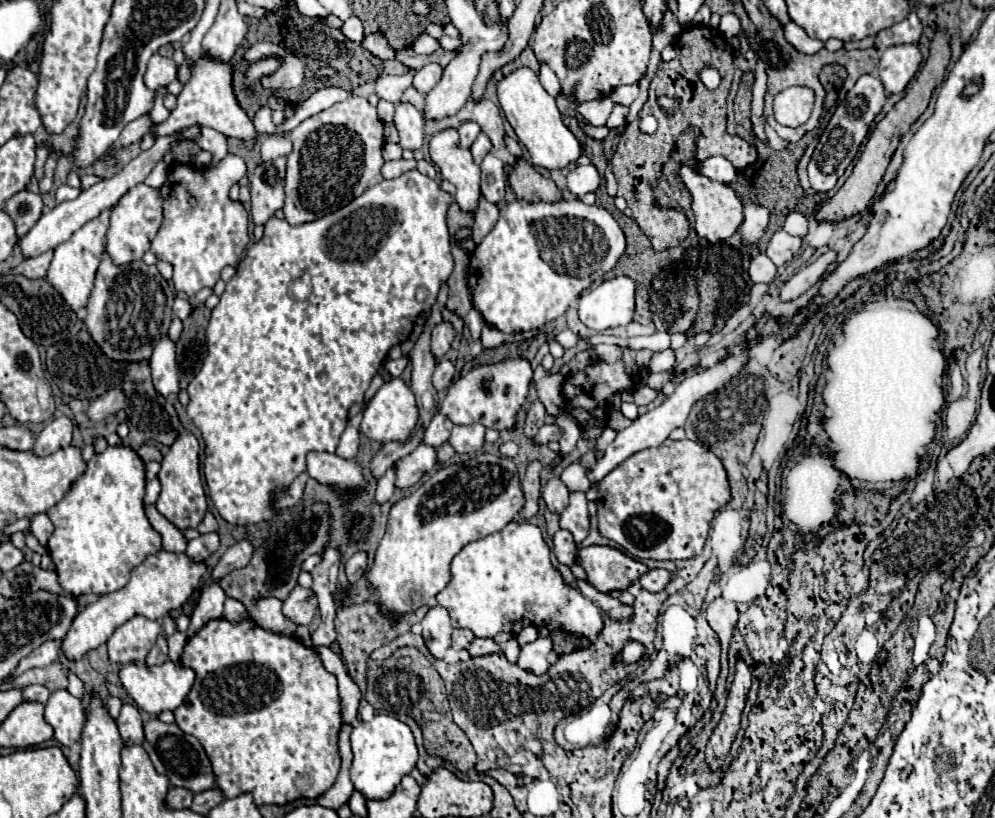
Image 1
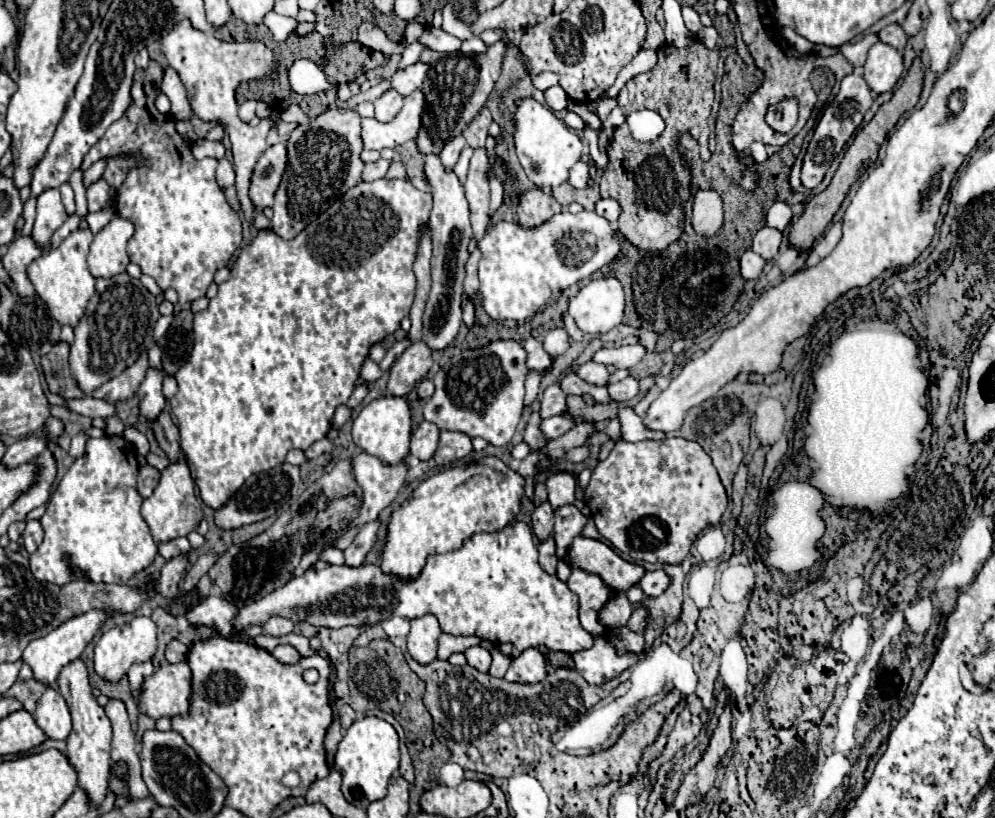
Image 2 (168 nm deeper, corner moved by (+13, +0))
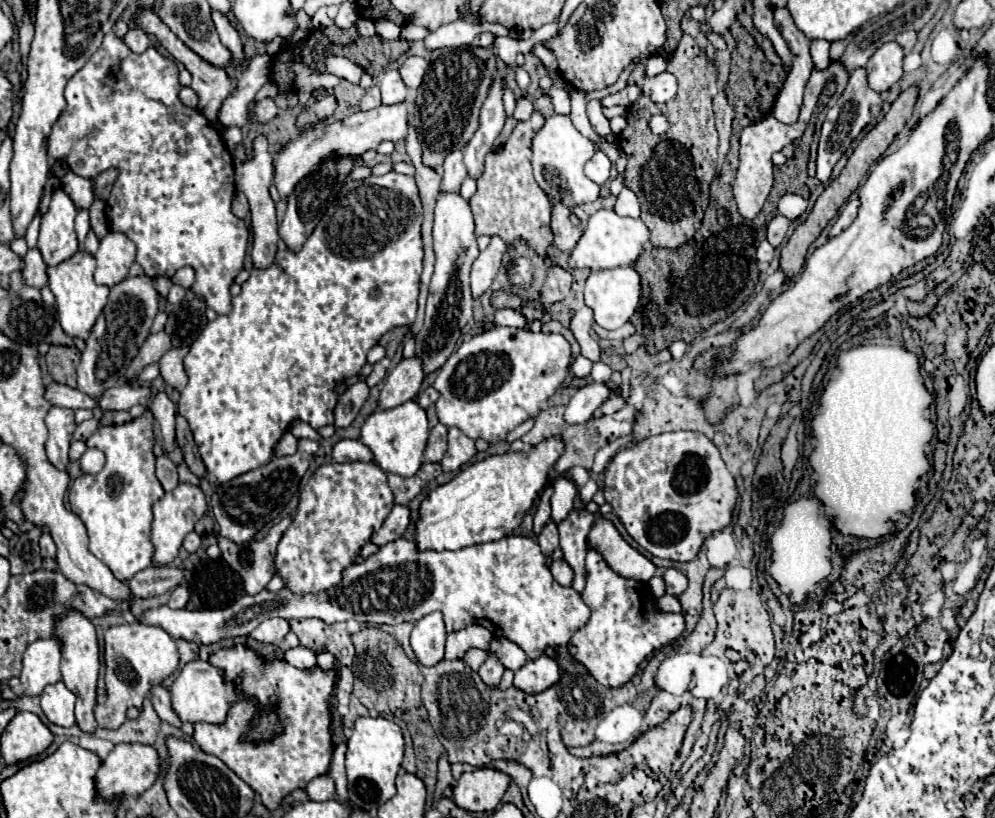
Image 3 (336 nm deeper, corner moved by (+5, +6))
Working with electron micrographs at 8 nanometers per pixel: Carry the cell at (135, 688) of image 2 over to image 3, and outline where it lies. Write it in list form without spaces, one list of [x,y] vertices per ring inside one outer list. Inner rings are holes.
[[[152,685],[150,689],[150,699],[152,699],[152,705],[154,705],[154,711],[158,713],[160,719],[180,727],[182,721],[176,717],[176,713],[172,713],[172,705],[170,705],[170,697],[168,697],[168,689],[162,687],[162,685]]]

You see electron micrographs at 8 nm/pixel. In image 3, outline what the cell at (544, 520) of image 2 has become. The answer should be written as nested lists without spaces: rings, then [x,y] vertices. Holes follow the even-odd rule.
[[[548,519],[542,533],[538,535],[538,545],[544,555],[552,555],[552,551],[558,547],[558,525],[552,519]]]

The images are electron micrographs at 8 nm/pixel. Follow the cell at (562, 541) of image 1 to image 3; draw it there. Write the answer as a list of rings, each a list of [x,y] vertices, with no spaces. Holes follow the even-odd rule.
[[[564,559],[552,561],[550,569],[552,569],[554,579],[556,579],[560,585],[570,585],[570,583],[572,583],[572,569],[568,567],[568,563],[566,563]]]

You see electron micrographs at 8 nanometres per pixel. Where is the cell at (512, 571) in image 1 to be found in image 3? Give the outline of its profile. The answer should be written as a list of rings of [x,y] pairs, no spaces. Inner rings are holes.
[[[506,535],[500,541],[480,543],[472,547],[464,547],[458,551],[424,551],[420,553],[416,545],[408,539],[396,539],[384,547],[380,547],[378,553],[366,557],[362,563],[354,563],[348,569],[342,571],[342,581],[332,587],[328,593],[292,593],[288,587],[272,593],[268,589],[260,591],[258,595],[244,595],[236,603],[224,609],[204,609],[204,611],[186,611],[186,609],[170,609],[170,607],[158,607],[146,611],[140,621],[150,625],[164,627],[174,639],[186,639],[194,643],[216,643],[220,639],[228,637],[240,637],[250,635],[262,621],[270,617],[282,617],[282,619],[294,619],[294,617],[314,617],[322,619],[324,623],[332,625],[338,621],[358,619],[362,623],[380,625],[380,623],[402,623],[402,621],[418,621],[424,615],[440,611],[446,621],[446,631],[460,631],[468,625],[482,625],[486,627],[494,637],[506,637],[514,641],[528,659],[536,659],[544,653],[546,647],[560,647],[568,645],[570,637],[582,629],[590,619],[590,609],[584,603],[582,595],[572,589],[560,585],[546,565],[546,555],[540,551],[540,545],[532,537],[524,535]]]

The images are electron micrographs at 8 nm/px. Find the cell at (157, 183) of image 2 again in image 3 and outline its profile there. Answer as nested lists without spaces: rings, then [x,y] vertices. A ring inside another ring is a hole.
[[[108,33],[100,49],[66,85],[64,97],[68,105],[52,127],[48,155],[50,161],[68,161],[76,175],[100,175],[110,167],[118,167],[120,175],[106,203],[110,229],[122,231],[136,243],[136,261],[144,267],[148,277],[172,277],[180,267],[192,267],[196,273],[192,291],[220,315],[230,309],[228,287],[242,269],[250,233],[246,223],[232,213],[236,187],[230,151],[220,133],[210,127],[210,121],[198,109],[180,103],[178,91],[178,67],[172,59],[160,55],[154,47],[136,55],[114,33]],[[116,61],[120,63],[122,73],[118,81],[108,77],[108,71]]]

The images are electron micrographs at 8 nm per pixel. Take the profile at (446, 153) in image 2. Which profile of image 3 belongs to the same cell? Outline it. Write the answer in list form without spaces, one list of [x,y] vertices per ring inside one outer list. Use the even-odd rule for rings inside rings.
[[[462,151],[448,153],[444,161],[444,177],[442,177],[442,191],[458,191],[464,177],[466,177],[466,165],[462,161]]]

